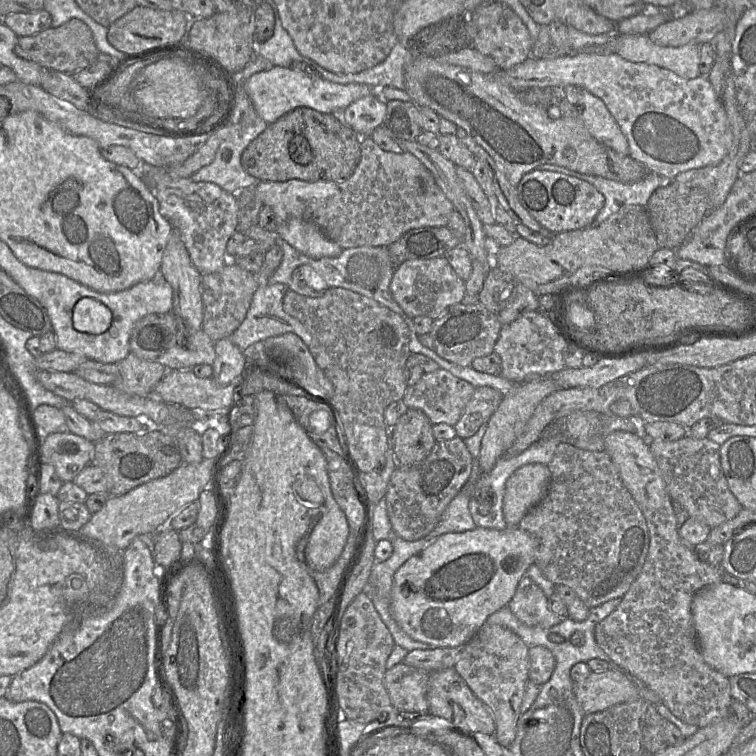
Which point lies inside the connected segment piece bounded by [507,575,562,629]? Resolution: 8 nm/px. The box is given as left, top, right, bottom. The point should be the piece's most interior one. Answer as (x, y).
(529, 604)

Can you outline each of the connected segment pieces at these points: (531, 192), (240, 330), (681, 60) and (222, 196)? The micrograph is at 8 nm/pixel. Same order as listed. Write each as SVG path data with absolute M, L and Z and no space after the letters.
M534 169L525 174L517 192L522 206L552 233L588 227L605 203L604 195L589 182L548 170Z
M280 283L260 285L257 288L245 319L229 337L239 350L245 351L256 342L287 333L297 335L309 347L311 335L308 330L296 318L290 316L283 310L283 297L287 289L288 287Z
M647 34L616 35L616 51L622 58L660 66L686 79L700 76L700 44L661 46L653 43Z
M161 176L152 193L159 202L160 214L176 228L190 255L193 266L203 276L222 270L228 263L226 245L237 230L238 205L234 194L228 193L210 182L194 182L191 178Z

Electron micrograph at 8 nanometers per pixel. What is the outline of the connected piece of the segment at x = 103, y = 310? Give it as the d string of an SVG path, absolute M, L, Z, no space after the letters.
M82 298L73 309L72 324L78 332L99 335L108 330L111 322L111 311L97 300Z

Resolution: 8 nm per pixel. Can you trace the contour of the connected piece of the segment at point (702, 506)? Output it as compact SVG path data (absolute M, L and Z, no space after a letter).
M685 435L674 441L650 440L650 450L656 459L673 502L679 502L689 517L711 528L734 518L743 508L728 488L720 464L720 445L709 440Z

